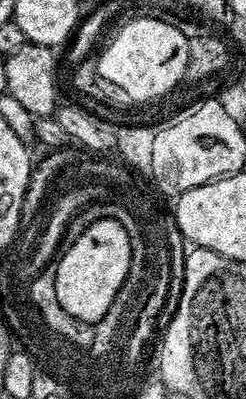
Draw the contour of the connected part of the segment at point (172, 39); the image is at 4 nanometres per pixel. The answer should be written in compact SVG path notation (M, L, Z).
M135 17L132 21L125 21L119 26L120 29L112 37L108 46L103 46L104 54L98 57L100 70L105 79L110 79L118 87L123 87L126 95L130 95L138 103L152 101L155 97L164 97L179 81L185 80L184 72L188 62L188 38L182 35L178 27L166 23L157 17Z

